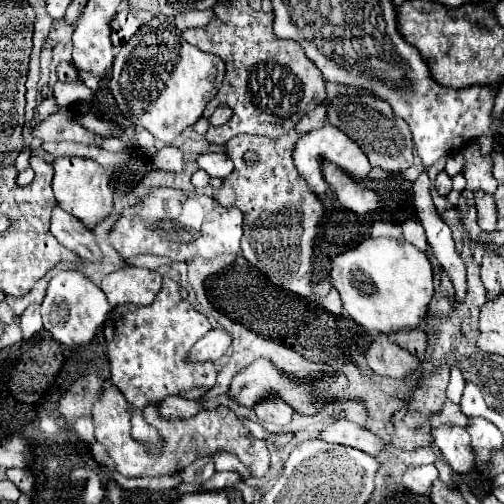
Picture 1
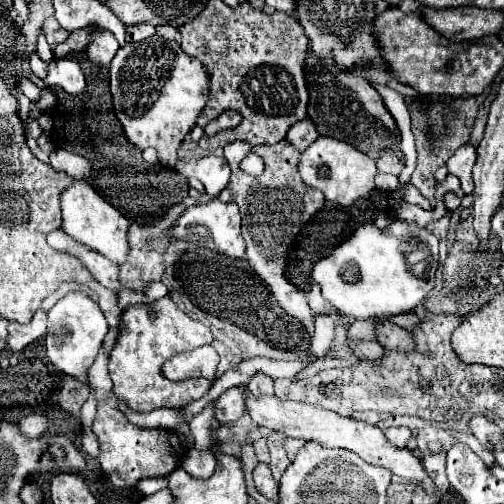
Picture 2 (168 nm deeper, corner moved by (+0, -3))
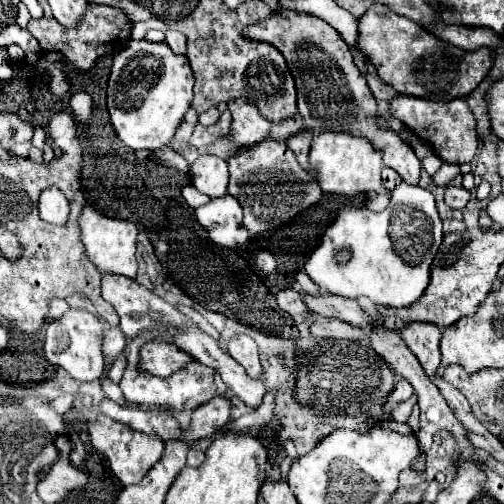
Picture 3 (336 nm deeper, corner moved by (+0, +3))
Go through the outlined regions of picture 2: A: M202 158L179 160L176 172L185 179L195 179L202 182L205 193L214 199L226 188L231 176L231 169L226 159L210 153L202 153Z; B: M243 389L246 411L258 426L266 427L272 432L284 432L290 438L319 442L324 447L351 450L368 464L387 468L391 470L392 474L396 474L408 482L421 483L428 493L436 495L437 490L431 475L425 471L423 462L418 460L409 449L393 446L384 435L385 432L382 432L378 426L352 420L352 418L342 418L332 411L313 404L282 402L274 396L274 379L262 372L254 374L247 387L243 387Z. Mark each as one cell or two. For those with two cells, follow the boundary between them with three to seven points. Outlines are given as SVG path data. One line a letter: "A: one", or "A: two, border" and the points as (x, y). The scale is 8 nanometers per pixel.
A: one
B: two, border (246, 389), (259, 396), (262, 394), (273, 395)

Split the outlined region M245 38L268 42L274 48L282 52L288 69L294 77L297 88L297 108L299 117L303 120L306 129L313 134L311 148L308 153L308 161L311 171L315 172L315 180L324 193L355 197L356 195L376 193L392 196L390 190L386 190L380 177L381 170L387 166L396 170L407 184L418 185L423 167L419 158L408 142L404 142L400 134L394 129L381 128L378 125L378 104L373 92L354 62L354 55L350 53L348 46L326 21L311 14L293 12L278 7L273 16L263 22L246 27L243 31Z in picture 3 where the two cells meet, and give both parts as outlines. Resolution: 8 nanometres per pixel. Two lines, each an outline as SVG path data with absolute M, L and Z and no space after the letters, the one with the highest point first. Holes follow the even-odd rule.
M278 7L273 16L246 27L245 38L268 42L282 52L297 88L297 108L306 129L313 135L323 132L344 133L368 140L380 152L384 166L396 170L407 184L418 185L423 167L408 142L394 129L378 125L378 104L373 92L354 62L348 46L326 21L311 14L293 12Z
M334 132L313 135L307 163L311 171L315 172L315 180L324 193L330 192L346 197L367 193L385 194L389 198L392 196L380 177L380 172L385 167L382 155L363 138Z

